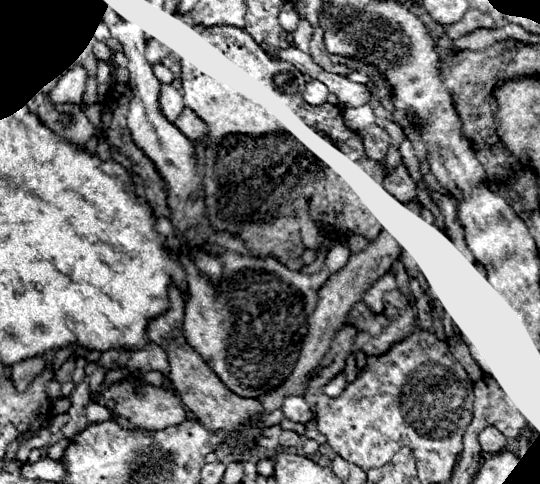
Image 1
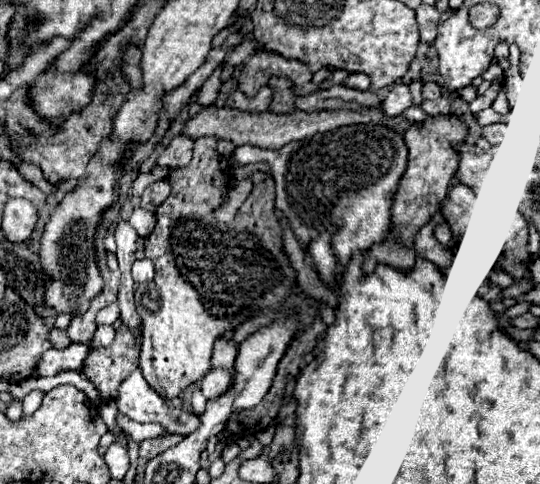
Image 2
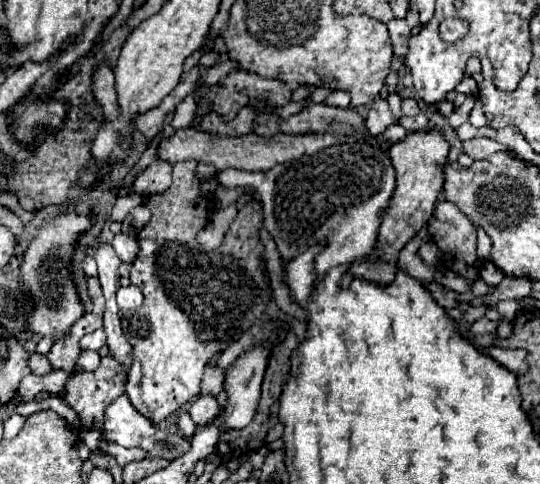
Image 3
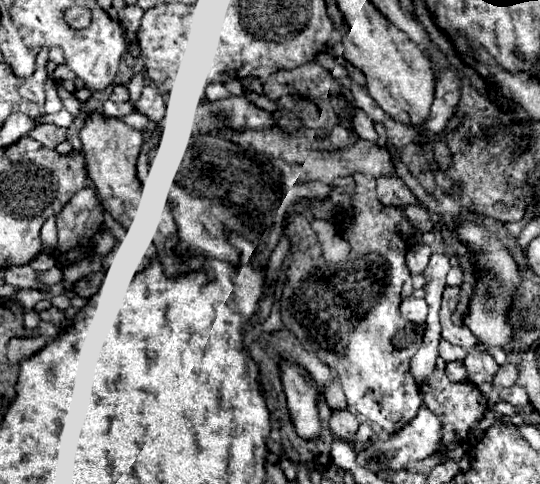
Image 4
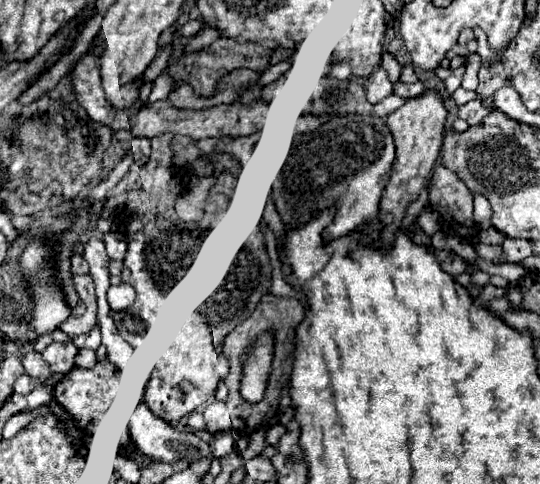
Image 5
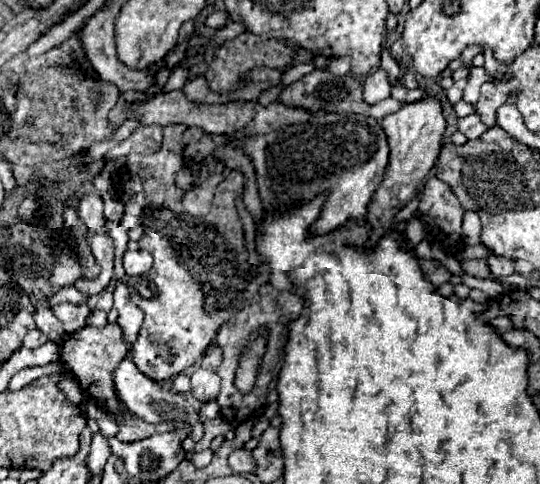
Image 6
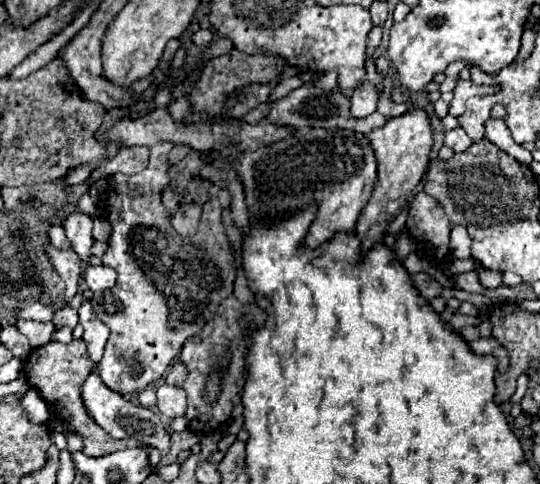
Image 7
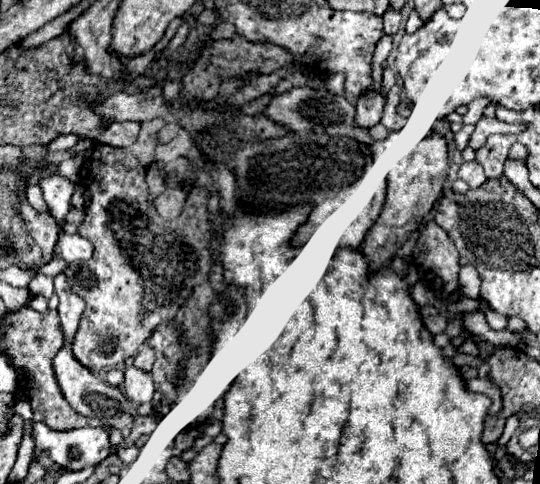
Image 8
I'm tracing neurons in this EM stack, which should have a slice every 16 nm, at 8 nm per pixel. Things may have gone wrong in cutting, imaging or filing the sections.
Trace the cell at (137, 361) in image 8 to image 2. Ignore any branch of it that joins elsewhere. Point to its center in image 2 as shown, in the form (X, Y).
(226, 350)

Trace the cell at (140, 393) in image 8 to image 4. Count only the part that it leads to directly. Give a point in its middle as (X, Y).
(343, 424)

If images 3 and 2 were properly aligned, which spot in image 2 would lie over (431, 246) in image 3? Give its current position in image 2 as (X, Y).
(446, 229)

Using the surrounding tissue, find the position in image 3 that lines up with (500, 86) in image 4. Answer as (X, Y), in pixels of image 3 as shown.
(50, 73)

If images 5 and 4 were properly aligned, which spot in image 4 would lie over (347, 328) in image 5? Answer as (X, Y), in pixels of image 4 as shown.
(209, 367)

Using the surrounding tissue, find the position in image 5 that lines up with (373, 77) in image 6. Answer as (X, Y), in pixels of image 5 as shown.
(376, 76)

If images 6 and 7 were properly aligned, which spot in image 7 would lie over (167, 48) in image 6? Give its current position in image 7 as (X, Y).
(152, 66)

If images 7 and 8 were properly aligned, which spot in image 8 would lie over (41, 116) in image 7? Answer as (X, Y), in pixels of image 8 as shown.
(44, 83)

